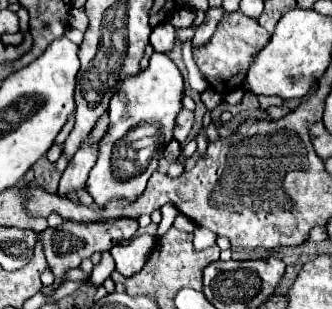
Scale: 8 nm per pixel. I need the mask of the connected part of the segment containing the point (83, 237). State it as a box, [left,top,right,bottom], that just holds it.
[38,217,138,293]

